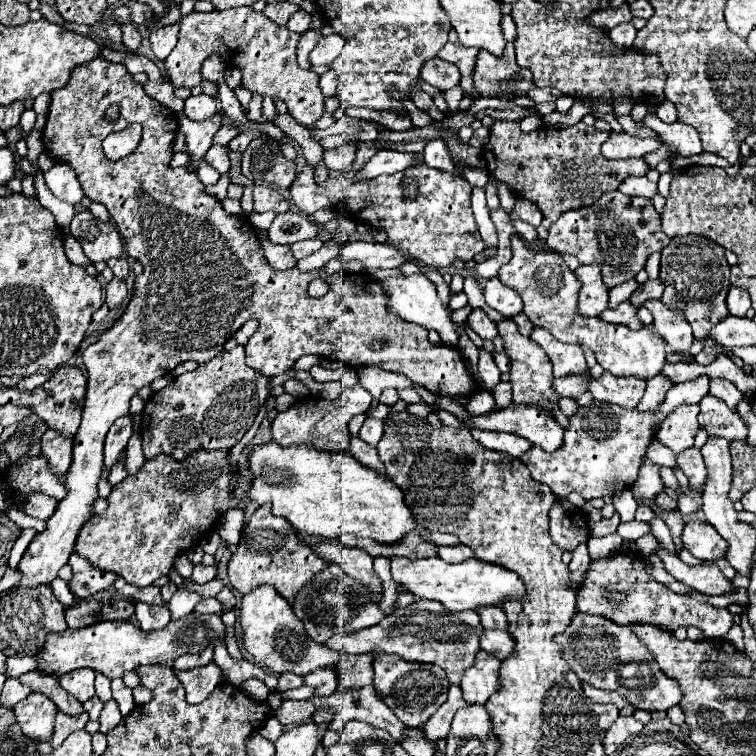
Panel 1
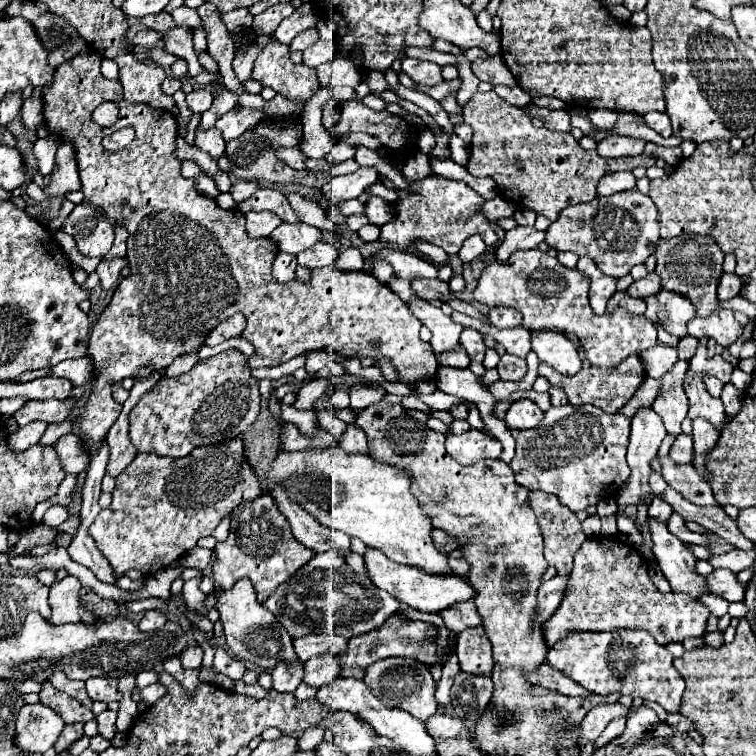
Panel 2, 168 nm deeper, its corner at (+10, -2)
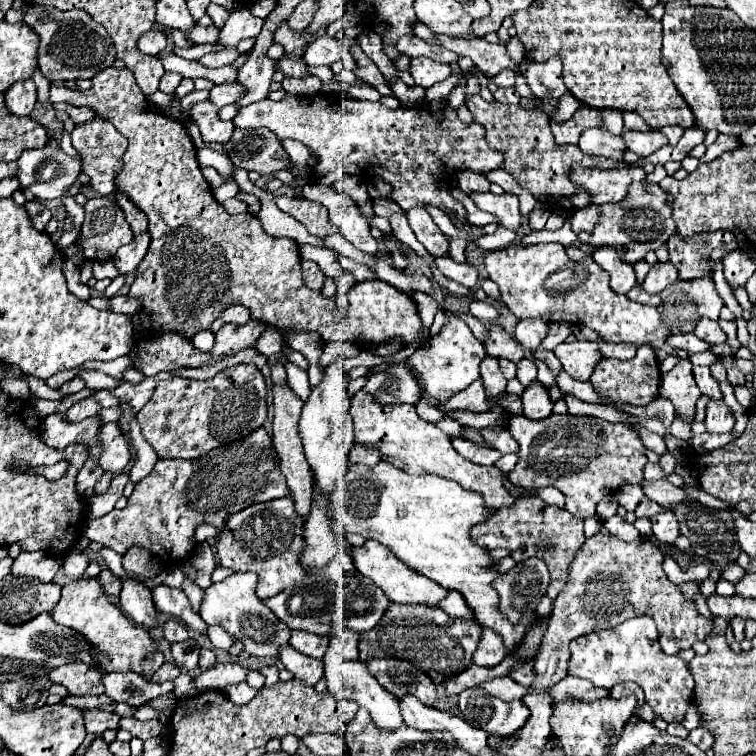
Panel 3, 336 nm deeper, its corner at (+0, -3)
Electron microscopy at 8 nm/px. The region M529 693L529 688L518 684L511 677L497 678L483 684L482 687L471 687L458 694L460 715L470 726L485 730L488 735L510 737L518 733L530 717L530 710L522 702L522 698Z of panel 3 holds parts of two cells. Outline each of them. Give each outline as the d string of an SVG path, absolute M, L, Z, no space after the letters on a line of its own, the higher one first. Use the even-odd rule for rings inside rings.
M509 676L483 684L482 690L508 703L522 701L522 698L529 693L528 687L518 684Z
M471 687L458 694L460 715L470 726L485 730L488 735L510 737L518 733L530 717L522 701L508 703L491 696L482 687Z

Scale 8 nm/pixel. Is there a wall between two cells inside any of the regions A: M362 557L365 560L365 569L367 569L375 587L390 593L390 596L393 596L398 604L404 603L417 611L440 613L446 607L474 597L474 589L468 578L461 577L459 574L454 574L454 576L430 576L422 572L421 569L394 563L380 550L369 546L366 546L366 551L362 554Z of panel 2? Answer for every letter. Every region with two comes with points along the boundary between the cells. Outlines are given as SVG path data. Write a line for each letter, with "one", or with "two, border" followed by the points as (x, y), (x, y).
A: one

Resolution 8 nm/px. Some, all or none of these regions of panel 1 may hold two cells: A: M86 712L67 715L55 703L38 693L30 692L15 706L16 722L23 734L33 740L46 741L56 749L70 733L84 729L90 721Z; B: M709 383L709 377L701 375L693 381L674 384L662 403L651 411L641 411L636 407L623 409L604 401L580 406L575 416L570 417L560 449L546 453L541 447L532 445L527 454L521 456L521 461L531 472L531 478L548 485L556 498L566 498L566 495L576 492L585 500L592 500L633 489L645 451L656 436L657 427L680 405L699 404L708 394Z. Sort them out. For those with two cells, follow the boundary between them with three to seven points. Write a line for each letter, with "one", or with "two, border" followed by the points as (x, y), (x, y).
A: two, border (58, 710), (54, 714), (53, 727), (47, 739), (48, 741)
B: one

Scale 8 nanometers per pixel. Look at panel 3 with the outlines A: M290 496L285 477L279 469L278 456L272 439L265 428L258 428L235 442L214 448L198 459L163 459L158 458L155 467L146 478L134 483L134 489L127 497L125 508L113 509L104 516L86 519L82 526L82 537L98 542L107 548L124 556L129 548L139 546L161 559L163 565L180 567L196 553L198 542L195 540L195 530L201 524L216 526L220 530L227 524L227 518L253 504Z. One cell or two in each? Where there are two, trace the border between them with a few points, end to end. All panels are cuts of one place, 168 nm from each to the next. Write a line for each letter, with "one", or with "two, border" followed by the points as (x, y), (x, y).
A: one

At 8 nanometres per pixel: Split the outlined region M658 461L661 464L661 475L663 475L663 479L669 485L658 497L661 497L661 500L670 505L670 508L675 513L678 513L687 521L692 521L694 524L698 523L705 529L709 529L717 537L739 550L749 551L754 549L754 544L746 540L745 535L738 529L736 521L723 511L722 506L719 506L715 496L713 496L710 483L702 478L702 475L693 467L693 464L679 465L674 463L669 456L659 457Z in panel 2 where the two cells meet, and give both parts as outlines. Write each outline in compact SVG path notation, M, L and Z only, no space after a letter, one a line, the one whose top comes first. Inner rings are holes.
M669 456L659 457L661 475L667 485L673 487L684 499L700 506L719 506L713 496L710 483L697 472L693 464L677 464Z
M670 486L658 497L661 497L661 500L670 505L670 508L683 519L702 525L733 547L742 551L754 549L754 544L746 540L745 535L738 529L736 521L723 511L722 506L695 505L684 499L679 492Z

